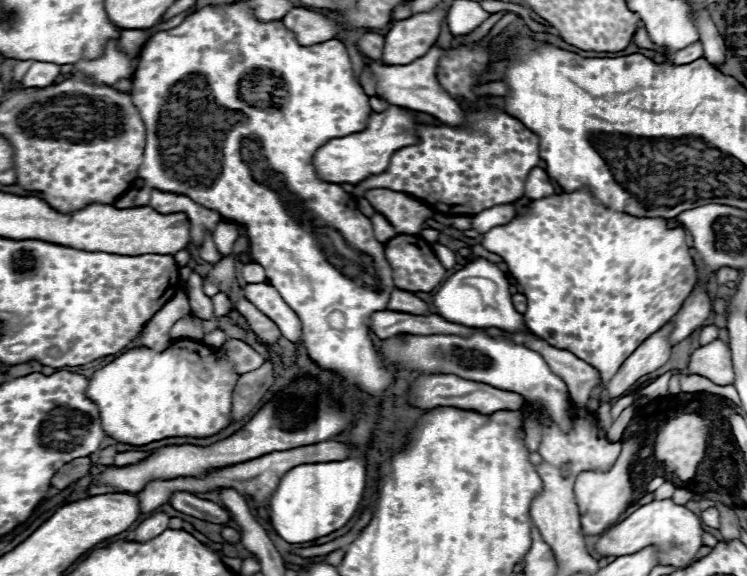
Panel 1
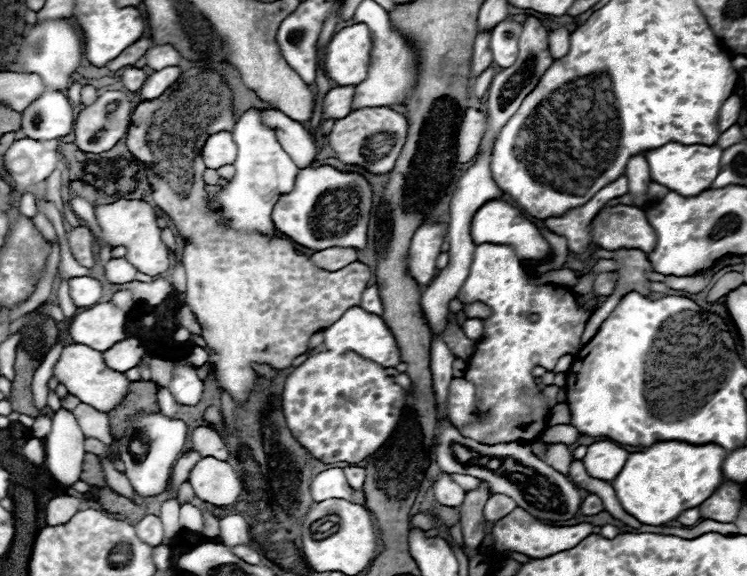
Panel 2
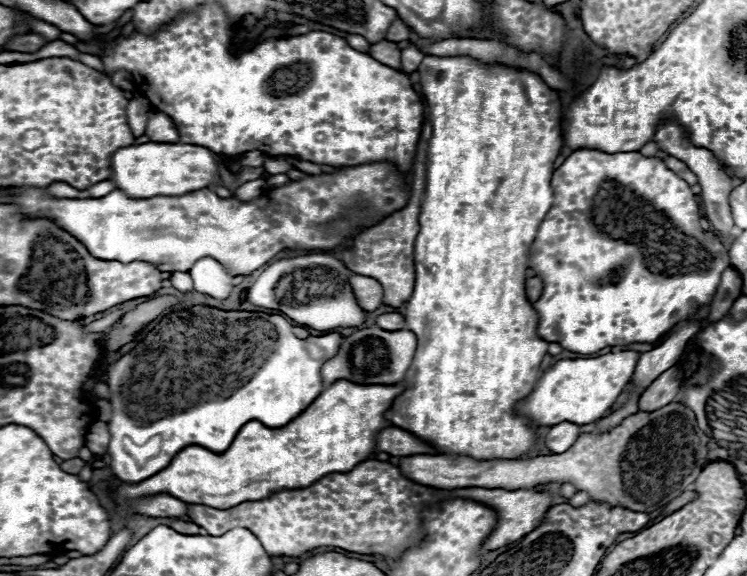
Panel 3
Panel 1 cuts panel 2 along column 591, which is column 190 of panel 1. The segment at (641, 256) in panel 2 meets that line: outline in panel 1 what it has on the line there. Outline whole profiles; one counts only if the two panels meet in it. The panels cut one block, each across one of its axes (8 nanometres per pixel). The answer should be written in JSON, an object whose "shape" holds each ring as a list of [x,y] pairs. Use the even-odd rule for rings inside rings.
{"shape":[[[189,317],[183,318],[177,322],[177,333],[173,333],[173,339],[188,338],[195,341],[200,340],[200,334],[204,334],[202,320],[198,317],[191,317],[191,321],[188,321]]]}

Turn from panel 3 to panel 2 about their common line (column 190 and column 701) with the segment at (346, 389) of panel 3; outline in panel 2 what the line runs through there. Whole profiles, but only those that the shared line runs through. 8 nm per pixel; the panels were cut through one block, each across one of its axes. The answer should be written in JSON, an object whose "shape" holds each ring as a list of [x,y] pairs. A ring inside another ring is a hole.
{"shape":[[[678,440],[656,442],[656,444],[648,446],[646,450],[632,452],[628,456],[622,472],[610,484],[612,484],[620,504],[626,508],[626,512],[630,512],[642,524],[660,526],[660,524],[666,524],[666,522],[678,518],[684,510],[700,506],[702,500],[710,498],[716,492],[716,488],[722,484],[722,464],[724,464],[726,456],[728,456],[728,452],[716,444],[692,446],[692,444],[678,442]]]}

